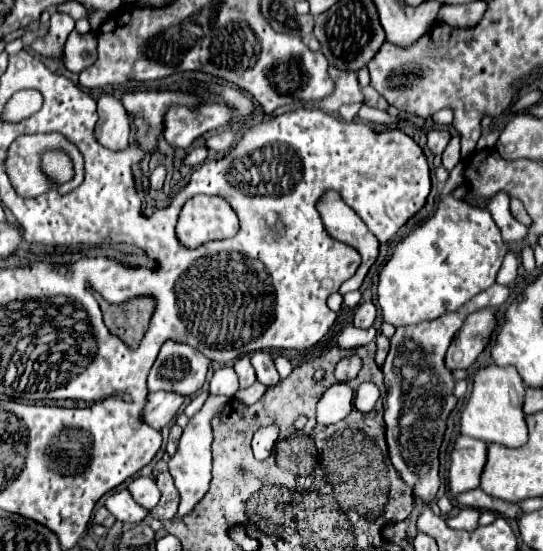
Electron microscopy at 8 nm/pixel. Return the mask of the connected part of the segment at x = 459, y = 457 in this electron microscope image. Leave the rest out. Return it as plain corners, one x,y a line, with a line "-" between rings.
458,436
450,454
450,492
460,494
480,486
480,474
486,462
486,444
476,438

